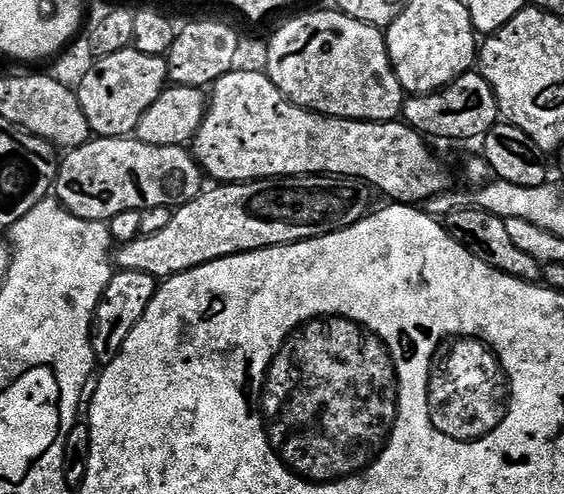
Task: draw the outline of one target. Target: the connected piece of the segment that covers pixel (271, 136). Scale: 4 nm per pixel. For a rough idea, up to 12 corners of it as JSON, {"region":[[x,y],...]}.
{"region":[[264,71],[211,85],[217,184],[343,176],[421,206],[444,162],[404,122],[320,116]]}

